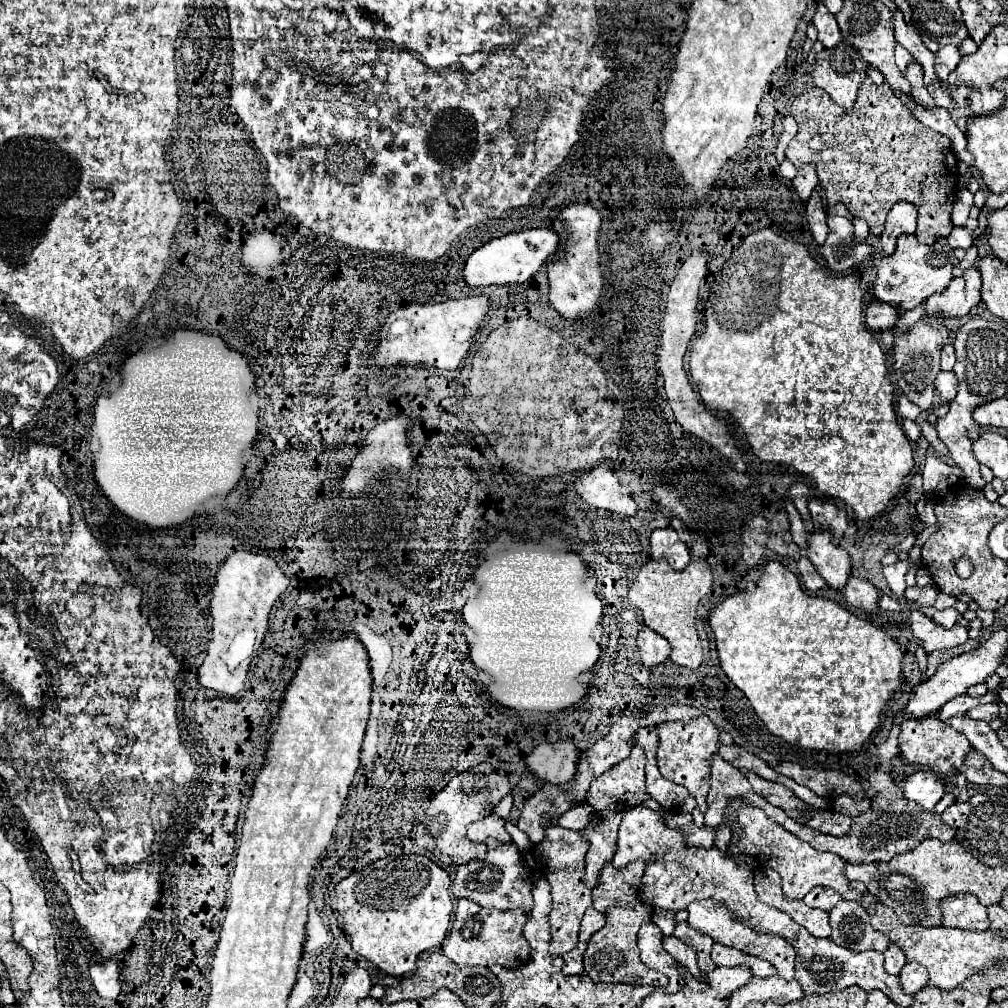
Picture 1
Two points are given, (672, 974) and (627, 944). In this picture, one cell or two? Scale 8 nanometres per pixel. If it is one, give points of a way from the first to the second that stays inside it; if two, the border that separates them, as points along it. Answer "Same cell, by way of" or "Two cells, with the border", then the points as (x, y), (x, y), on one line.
Two cells, with the border (651, 921), (643, 922), (638, 933), (638, 947), (641, 961), (648, 968), (656, 971)

